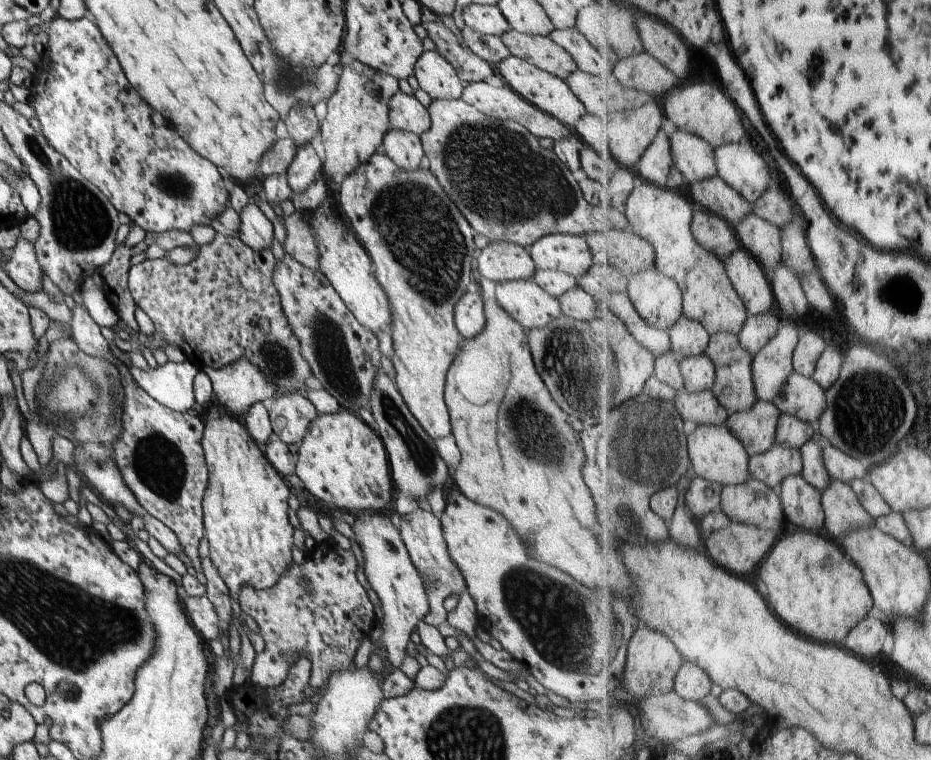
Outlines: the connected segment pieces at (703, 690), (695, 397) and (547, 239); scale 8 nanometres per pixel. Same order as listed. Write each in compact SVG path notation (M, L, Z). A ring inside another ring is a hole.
M688 660L677 679L677 692L684 698L702 701L713 693L715 681L712 676L695 661Z
M714 391L683 393L678 396L676 402L684 418L698 426L727 425L732 416Z
M547 235L534 242L528 252L536 269L558 270L576 278L594 264L586 240L579 235Z

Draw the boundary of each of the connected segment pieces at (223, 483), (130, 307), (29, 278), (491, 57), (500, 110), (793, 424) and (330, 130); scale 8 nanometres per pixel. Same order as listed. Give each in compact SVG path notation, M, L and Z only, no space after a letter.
M216 404L209 405L202 447L208 466L209 480L202 502L203 526L210 546L209 560L224 580L229 595L239 600L240 590L252 586L254 590L268 590L276 586L295 564L292 558L294 530L289 520L288 499L292 489L287 480L265 458L264 449L251 438L241 419L233 417Z
M125 243L116 246L111 260L98 271L102 274L102 293L118 312L120 320L130 330L140 333L144 329L135 318L136 302L129 290L130 260L134 254L132 249Z
M20 236L6 263L6 274L21 290L33 293L41 291L42 273L32 242Z
M463 26L461 31L464 45L491 66L498 67L502 60L511 56L500 36L482 35L466 26Z
M484 81L470 83L469 86L463 88L461 100L489 118L494 118L498 121L515 121L522 124L522 126L538 139L551 138L556 142L573 138L573 133L570 128L561 124L552 116L545 114L540 108L528 103L523 97L520 97L516 92L510 90L507 85L500 88L494 88L494 86L486 84Z
M784 413L778 428L778 441L784 446L803 448L816 434L821 433L820 421L806 421L798 416Z
M344 59L344 66L337 68L342 74L337 80L336 91L326 100L328 114L322 122L322 141L326 156L322 168L330 180L339 186L366 164L382 145L388 130L391 130L388 106L391 97L400 91L399 80L356 59Z

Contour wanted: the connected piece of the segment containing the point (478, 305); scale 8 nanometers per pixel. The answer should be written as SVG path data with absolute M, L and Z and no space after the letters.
M467 292L454 310L454 323L464 339L476 338L486 328L483 298L478 292Z

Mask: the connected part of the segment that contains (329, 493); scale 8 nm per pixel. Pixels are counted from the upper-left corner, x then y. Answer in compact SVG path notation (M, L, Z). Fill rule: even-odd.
M340 409L336 414L319 415L308 428L296 458L295 474L302 481L304 490L312 494L316 500L354 515L361 515L363 512L384 514L388 508L393 493L388 454L376 431L370 429L358 415L344 409Z

